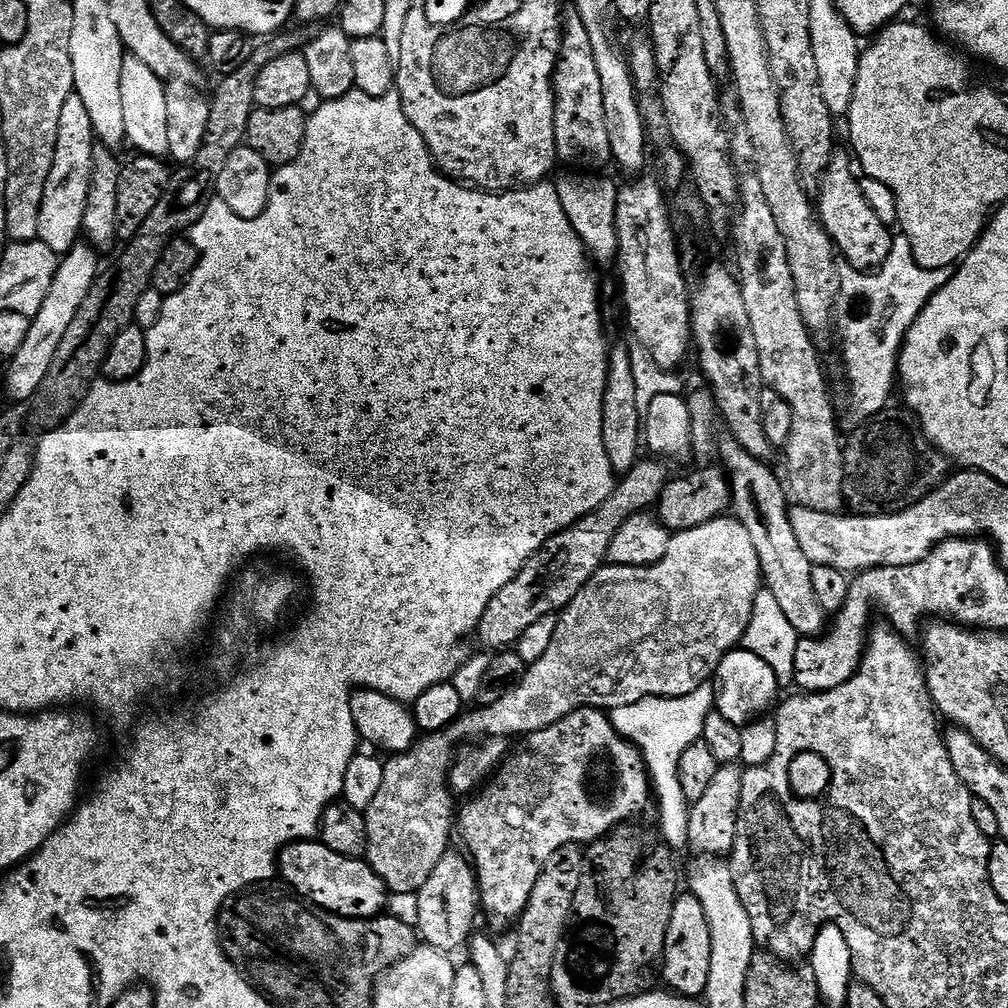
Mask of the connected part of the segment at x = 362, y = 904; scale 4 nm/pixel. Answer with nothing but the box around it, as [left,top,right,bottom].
[278,839,390,920]

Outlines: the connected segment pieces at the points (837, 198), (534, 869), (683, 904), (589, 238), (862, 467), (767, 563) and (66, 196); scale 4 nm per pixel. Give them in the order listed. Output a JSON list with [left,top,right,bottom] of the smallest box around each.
[[816,154,894,271],[458,708,654,922],[662,894,710,997],[554,170,620,265],[844,410,950,516],[718,439,826,638],[38,94,96,254]]

